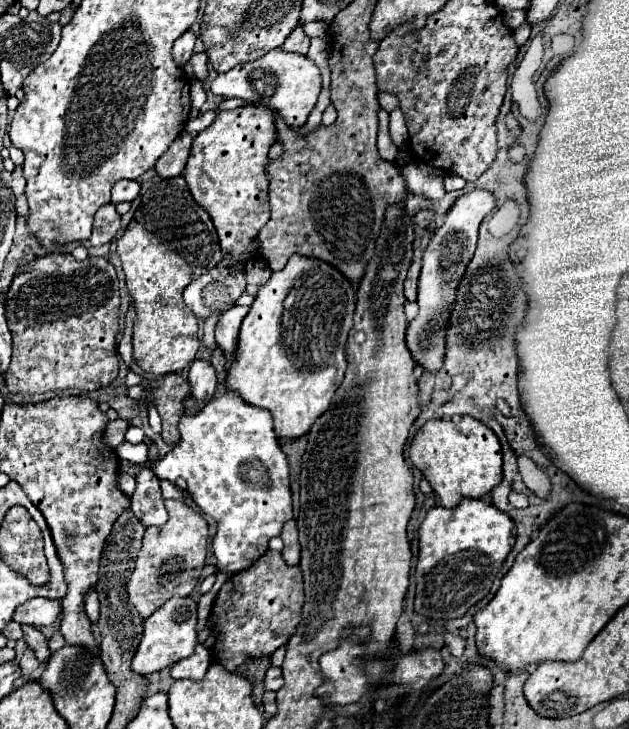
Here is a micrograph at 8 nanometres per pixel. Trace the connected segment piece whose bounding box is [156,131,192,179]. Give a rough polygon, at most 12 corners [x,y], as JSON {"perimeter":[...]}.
{"perimeter":[[180,133],[156,161],[164,179],[180,175],[190,155],[192,135]]}

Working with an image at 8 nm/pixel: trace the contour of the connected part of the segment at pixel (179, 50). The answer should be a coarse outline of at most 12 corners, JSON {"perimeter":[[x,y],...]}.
{"perimeter":[[186,31],[174,41],[172,57],[184,67],[194,51],[196,35]]}

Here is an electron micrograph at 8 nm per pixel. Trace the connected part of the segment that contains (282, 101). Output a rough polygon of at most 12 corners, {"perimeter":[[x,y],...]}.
{"perimeter":[[272,49],[218,73],[214,95],[272,107],[300,127],[322,81],[306,55]]}

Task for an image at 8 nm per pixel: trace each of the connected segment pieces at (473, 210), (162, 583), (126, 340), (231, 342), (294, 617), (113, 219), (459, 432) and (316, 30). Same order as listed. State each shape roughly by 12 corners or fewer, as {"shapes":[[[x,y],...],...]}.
{"shapes":[[[488,189],[460,195],[422,255],[420,313],[406,345],[440,369],[452,293],[496,207]],[[168,499],[128,581],[142,619],[194,589],[206,519]],[[124,329],[118,353],[130,365],[132,361],[132,329]],[[230,307],[216,325],[216,345],[230,361],[248,307]],[[266,551],[214,599],[212,657],[236,671],[300,623],[300,565]],[[114,203],[96,213],[92,247],[102,247],[120,229],[120,215]],[[426,421],[408,455],[444,507],[502,477],[496,433]],[[322,21],[304,23],[304,31],[310,37],[324,37],[328,23]]]}

